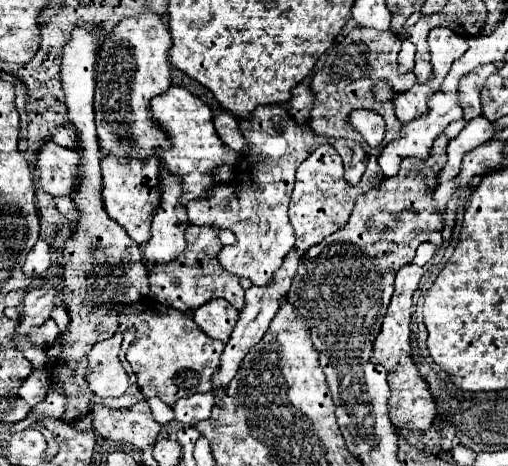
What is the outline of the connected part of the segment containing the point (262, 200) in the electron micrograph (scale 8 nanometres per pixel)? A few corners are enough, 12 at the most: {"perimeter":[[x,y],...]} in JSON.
{"perimeter":[[280,104],[240,120],[232,182],[186,204],[228,228],[220,266],[272,280],[294,246],[296,168],[332,138]]}

